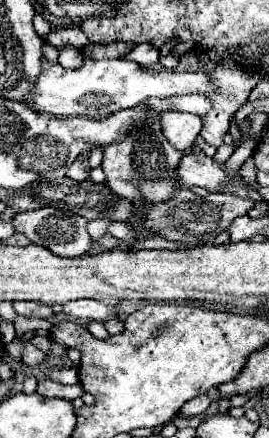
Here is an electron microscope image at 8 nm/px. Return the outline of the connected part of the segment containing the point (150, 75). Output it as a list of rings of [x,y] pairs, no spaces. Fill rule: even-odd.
[[[43,58],[43,70],[33,84],[33,94],[29,96],[29,106],[39,114],[51,114],[55,118],[83,116],[93,120],[103,120],[117,110],[133,108],[143,104],[147,98],[167,98],[183,94],[203,94],[211,96],[215,88],[205,78],[205,72],[175,72],[161,70],[153,72],[151,68],[137,66],[135,62],[117,58],[117,60],[83,60],[83,66],[77,70],[67,70],[57,62],[47,62]]]

